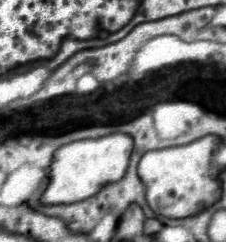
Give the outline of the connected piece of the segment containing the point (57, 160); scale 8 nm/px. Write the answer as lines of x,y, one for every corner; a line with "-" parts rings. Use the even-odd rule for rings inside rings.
112,133
98,139
80,139
58,147
48,167
48,185
40,197
40,203
42,205
78,203
96,195
106,185
120,181
122,175
126,173
130,147
132,147
132,139
124,133

